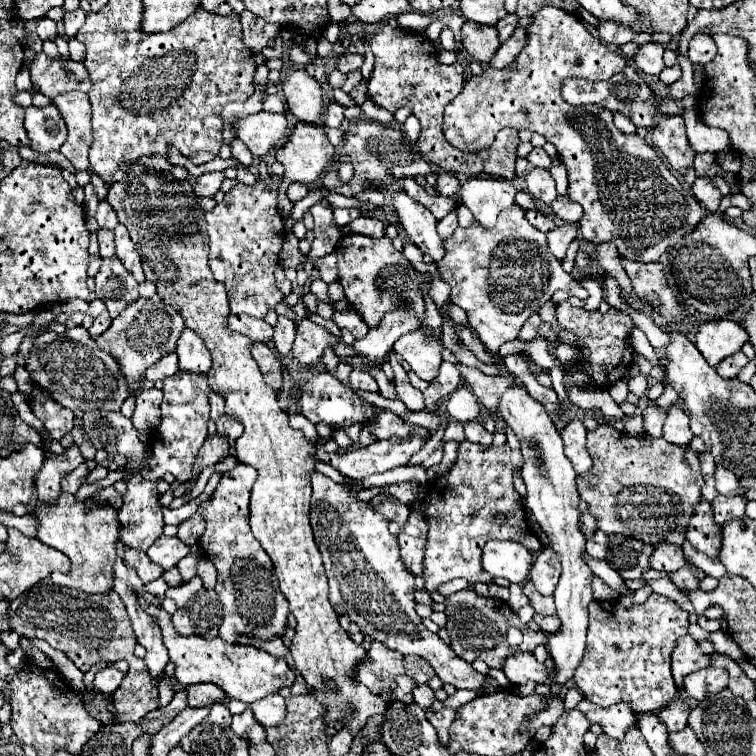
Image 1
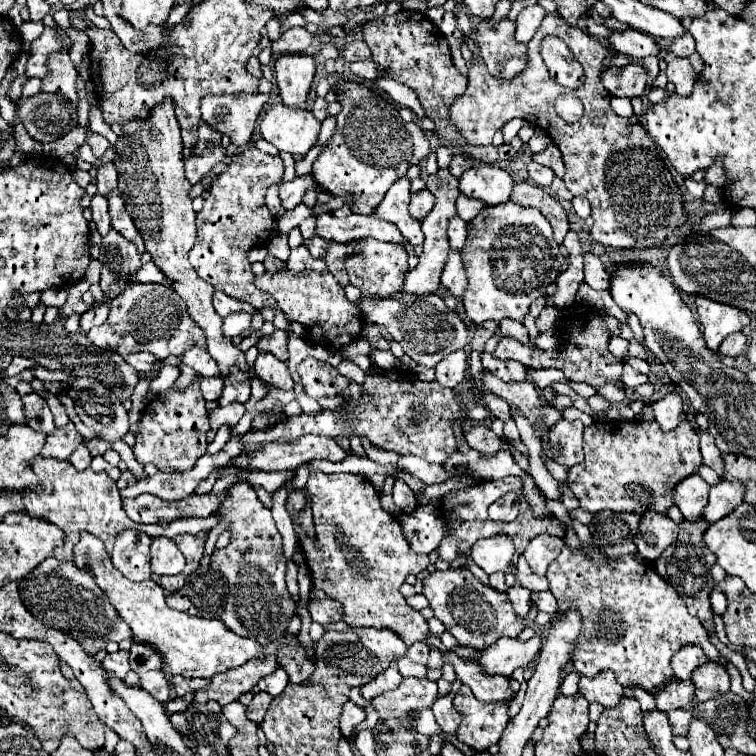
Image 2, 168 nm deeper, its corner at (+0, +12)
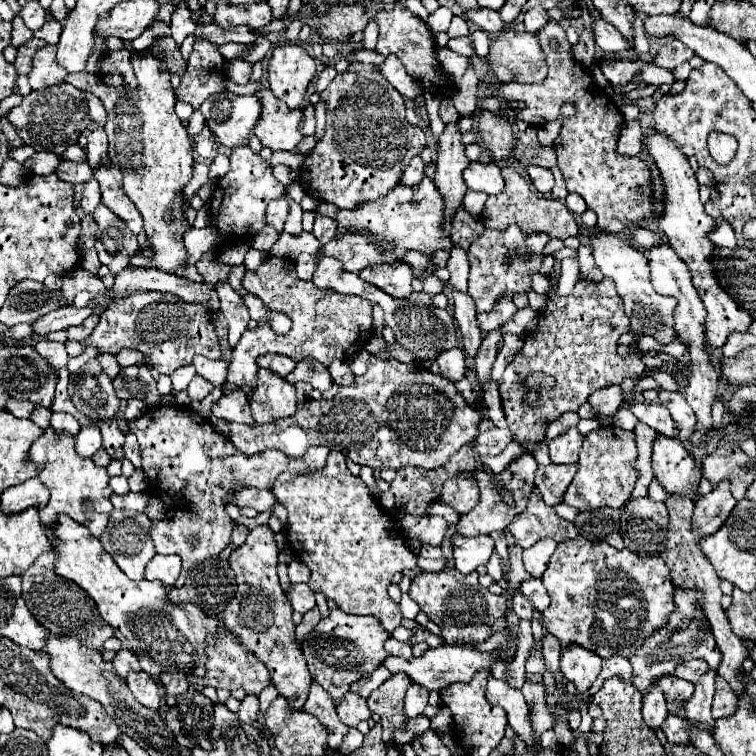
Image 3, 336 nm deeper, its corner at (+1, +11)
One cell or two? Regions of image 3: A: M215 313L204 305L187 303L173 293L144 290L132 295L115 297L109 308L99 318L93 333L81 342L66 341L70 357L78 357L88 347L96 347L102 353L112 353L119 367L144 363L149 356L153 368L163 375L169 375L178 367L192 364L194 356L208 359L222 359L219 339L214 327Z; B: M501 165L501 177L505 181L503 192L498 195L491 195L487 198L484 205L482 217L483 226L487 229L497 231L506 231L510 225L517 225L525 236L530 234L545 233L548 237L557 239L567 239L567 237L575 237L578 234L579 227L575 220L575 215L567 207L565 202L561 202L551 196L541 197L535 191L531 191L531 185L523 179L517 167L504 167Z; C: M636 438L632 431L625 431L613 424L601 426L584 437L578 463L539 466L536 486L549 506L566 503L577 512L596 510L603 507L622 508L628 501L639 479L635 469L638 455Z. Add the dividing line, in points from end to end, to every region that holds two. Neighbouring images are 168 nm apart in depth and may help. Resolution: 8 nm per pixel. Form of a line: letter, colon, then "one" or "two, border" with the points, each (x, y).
A: two, border (114, 354), (121, 348), (129, 347), (138, 350), (144, 356)
B: one
C: two, border (578, 463), (576, 473), (561, 497), (562, 502)

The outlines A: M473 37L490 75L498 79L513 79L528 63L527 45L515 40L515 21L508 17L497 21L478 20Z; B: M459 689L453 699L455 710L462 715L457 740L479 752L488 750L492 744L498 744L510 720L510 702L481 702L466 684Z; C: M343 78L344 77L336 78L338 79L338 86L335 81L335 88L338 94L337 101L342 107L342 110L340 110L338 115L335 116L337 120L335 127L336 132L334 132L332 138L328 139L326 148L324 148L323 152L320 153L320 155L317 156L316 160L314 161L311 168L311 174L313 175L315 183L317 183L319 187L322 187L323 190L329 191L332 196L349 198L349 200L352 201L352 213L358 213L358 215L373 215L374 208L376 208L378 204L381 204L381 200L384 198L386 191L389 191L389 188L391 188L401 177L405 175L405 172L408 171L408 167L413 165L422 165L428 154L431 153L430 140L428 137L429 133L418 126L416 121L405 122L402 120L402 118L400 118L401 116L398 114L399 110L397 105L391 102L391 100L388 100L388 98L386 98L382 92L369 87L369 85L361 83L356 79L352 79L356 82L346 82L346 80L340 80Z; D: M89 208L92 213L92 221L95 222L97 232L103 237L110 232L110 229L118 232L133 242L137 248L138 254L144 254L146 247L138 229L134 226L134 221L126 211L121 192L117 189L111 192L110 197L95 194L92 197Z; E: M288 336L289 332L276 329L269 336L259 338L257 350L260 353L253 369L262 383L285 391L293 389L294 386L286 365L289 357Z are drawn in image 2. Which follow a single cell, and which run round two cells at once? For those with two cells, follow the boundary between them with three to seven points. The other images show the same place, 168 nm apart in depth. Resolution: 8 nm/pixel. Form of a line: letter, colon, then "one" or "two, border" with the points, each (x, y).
A: one
B: one
C: one
D: two, border (107, 197), (108, 213), (111, 228)
E: two, border (260, 352), (268, 351), (285, 362)

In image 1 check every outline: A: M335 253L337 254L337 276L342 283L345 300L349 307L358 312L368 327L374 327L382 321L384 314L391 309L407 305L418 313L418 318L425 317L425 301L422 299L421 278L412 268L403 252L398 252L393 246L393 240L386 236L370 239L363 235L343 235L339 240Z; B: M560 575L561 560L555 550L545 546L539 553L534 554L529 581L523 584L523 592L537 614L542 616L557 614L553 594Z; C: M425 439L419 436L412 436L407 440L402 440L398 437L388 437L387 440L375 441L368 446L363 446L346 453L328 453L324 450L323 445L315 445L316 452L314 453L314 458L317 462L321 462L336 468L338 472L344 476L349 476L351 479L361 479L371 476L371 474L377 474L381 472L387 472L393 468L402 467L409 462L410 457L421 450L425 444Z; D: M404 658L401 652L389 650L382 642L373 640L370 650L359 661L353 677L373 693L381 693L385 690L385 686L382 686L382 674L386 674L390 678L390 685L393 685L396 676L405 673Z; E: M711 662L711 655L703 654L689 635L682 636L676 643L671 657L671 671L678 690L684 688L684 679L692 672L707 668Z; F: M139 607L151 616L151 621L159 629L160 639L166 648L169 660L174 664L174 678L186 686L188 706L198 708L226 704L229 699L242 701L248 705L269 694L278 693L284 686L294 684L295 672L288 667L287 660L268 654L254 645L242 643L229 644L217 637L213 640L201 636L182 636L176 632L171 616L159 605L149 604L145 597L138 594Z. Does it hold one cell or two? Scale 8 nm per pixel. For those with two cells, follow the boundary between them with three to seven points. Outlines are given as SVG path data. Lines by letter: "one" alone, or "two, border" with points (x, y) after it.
A: one
B: two, border (529, 580), (540, 593), (552, 596)
C: one
D: one
E: one
F: two, border (187, 687), (193, 683), (214, 683), (228, 699)

